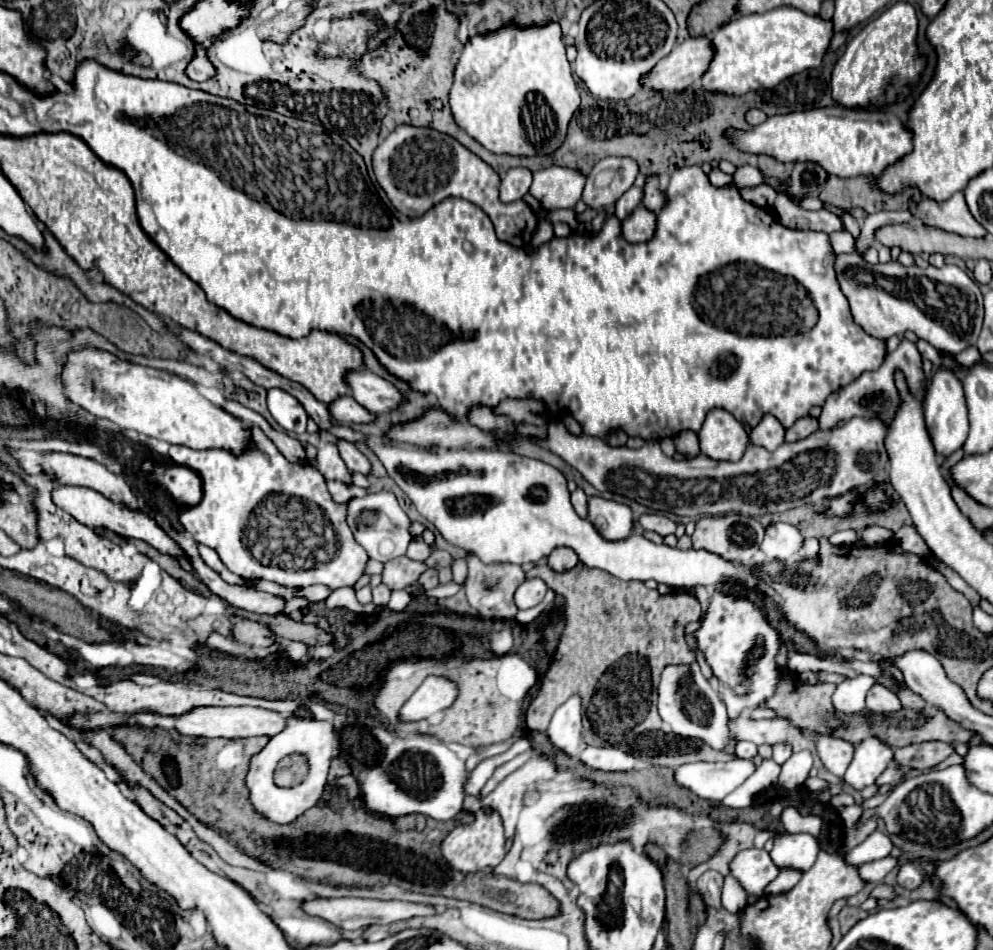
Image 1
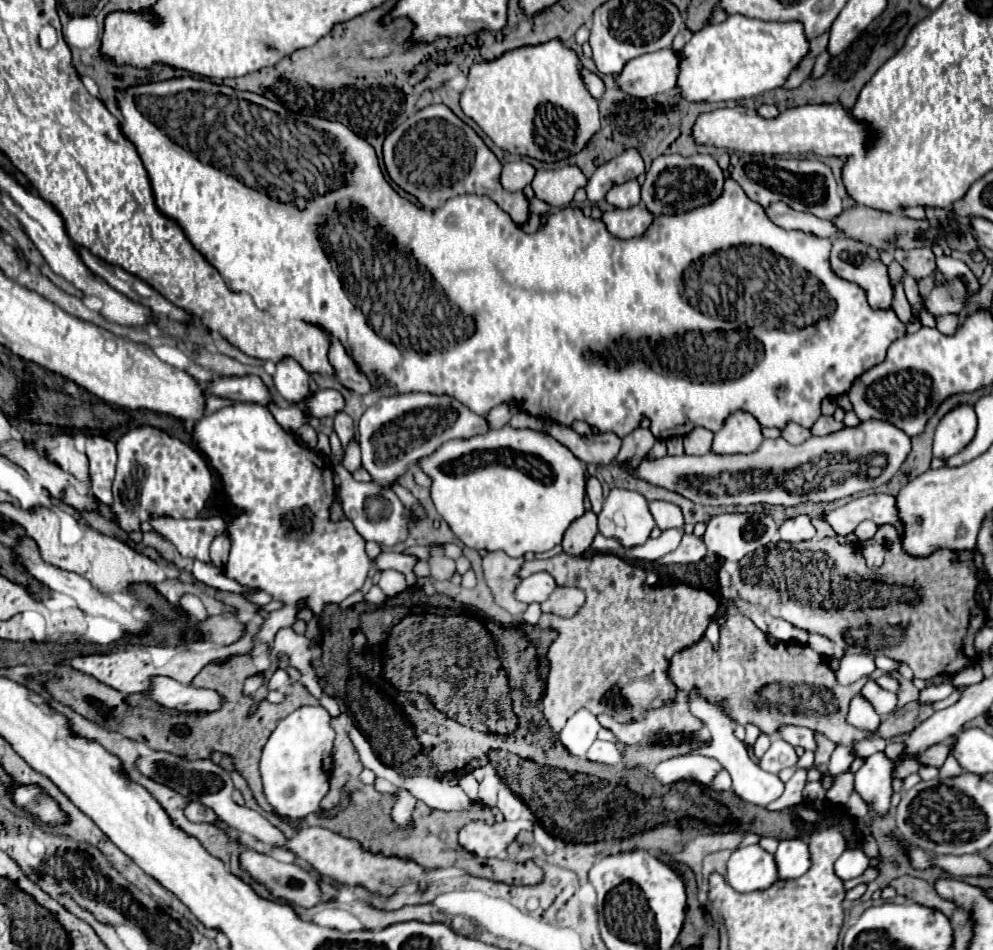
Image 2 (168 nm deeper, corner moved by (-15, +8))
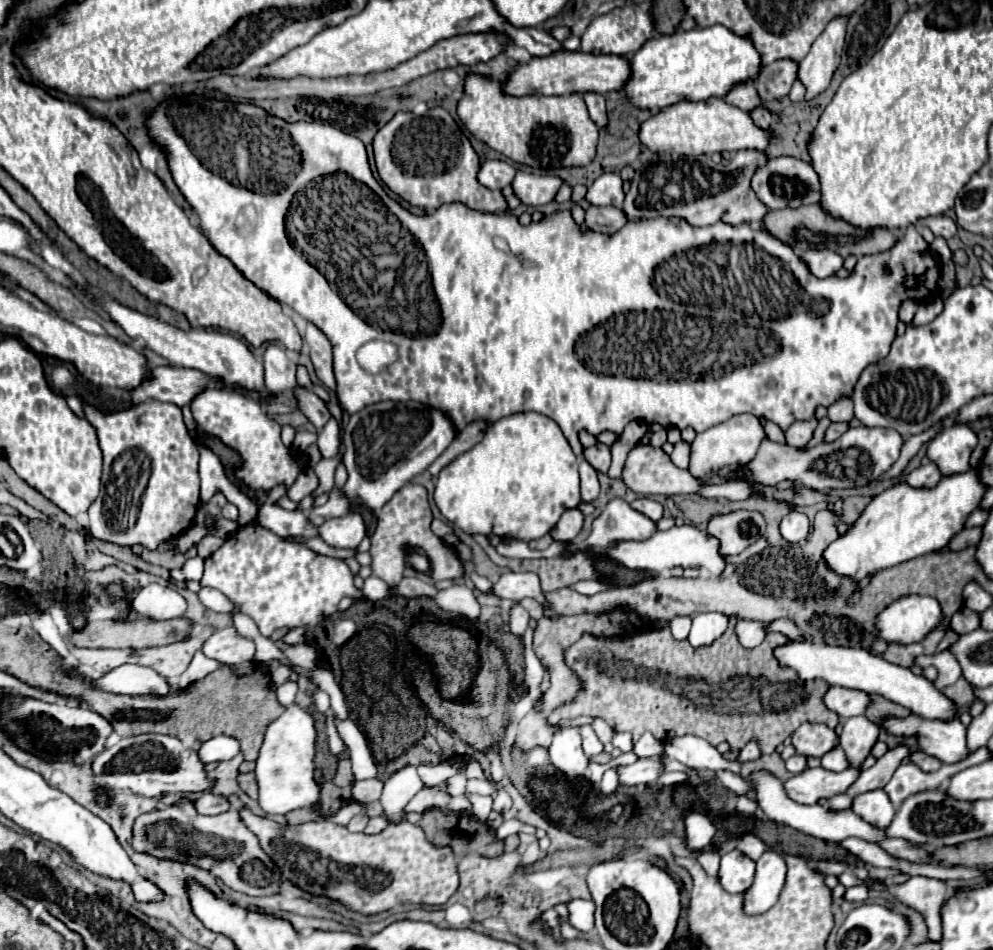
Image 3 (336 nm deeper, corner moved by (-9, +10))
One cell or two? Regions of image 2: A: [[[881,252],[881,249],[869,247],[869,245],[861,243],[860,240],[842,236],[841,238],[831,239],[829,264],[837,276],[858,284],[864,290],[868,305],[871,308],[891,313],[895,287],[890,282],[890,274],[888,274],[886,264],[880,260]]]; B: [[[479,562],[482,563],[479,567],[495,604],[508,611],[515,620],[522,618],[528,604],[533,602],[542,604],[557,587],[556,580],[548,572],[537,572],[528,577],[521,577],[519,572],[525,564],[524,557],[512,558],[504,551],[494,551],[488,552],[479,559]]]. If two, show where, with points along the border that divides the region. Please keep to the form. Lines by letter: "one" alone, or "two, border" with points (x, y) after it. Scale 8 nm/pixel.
A: one
B: two, border (523, 577), (515, 587), (514, 595), (520, 601), (527, 604)

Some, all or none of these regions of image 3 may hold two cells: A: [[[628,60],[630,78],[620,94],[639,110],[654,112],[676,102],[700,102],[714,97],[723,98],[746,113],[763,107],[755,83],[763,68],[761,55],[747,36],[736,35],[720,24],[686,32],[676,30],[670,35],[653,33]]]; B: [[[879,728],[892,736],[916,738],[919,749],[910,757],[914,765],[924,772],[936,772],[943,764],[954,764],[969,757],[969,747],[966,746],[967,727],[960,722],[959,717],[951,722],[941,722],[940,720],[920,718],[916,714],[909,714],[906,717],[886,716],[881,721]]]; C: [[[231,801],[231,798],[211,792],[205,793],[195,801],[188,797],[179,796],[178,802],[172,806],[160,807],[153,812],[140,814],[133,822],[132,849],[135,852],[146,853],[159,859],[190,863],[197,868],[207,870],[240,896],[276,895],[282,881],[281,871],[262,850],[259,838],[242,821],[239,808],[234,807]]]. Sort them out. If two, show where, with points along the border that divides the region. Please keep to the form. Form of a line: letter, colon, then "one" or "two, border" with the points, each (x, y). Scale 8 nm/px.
A: two, border (754, 81), (747, 80), (744, 83), (735, 84), (724, 97)
B: two, border (919, 749), (937, 757), (943, 763)
C: two, border (195, 801), (195, 809), (205, 814), (220, 813), (232, 806)

